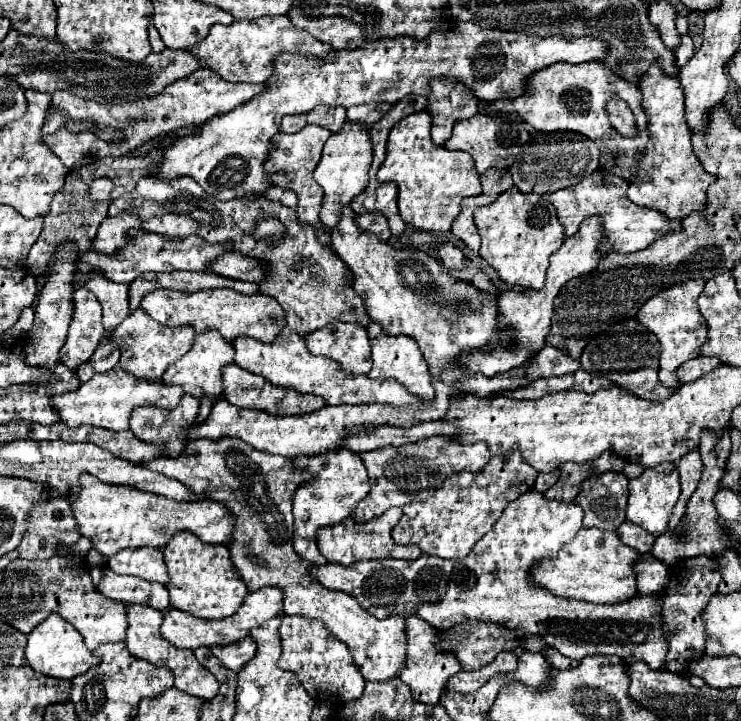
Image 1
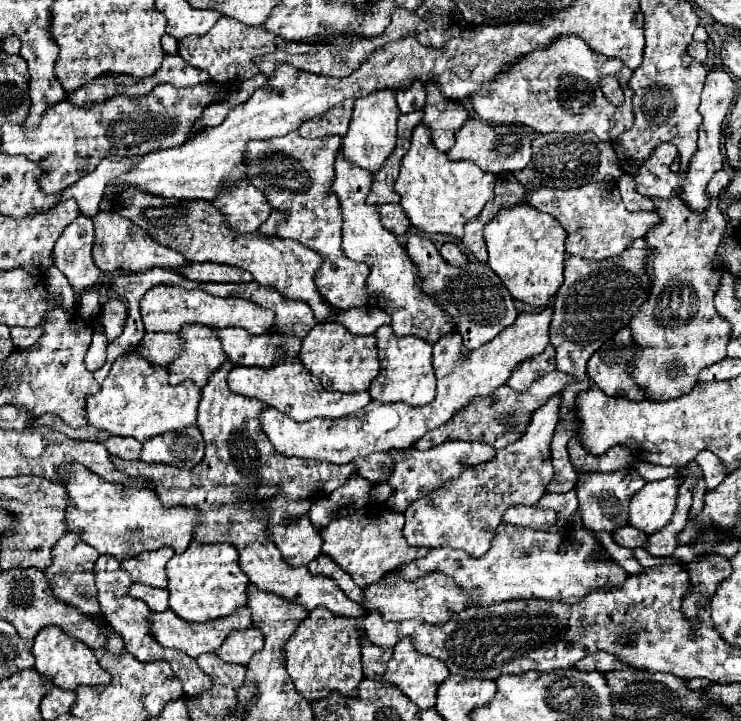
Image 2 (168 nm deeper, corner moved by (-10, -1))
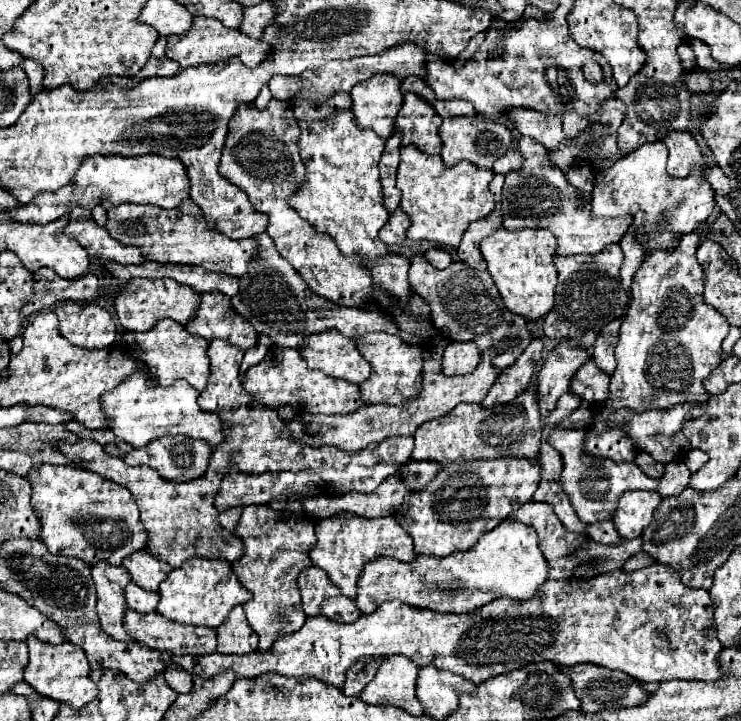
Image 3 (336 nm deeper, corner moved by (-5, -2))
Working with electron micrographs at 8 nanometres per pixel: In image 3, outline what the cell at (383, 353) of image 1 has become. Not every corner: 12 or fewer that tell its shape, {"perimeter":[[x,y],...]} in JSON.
{"perimeter":[[392,334],[356,340],[372,372],[364,404],[408,406],[422,390],[422,348]]}

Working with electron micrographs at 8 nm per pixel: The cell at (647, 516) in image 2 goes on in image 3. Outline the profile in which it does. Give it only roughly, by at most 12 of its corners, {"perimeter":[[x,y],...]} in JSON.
{"perimeter":[[624,492],[612,518],[638,538],[662,502],[658,492]]}

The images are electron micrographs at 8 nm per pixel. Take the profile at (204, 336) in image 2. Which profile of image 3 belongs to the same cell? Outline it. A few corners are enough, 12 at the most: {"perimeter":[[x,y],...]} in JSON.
{"perimeter":[[174,320],[126,332],[160,386],[182,378],[198,392],[210,376],[208,342]]}

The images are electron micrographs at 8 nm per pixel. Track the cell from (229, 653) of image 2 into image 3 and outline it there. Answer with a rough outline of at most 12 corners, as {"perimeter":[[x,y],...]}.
{"perimeter":[[242,606],[218,628],[220,654],[258,648]]}

